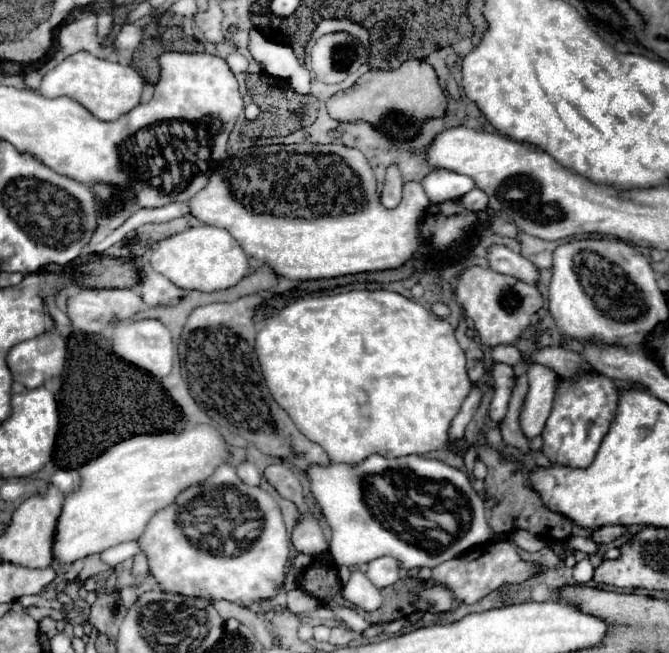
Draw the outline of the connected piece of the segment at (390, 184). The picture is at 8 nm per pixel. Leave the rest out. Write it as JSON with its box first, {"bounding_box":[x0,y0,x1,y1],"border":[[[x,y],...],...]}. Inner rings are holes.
{"bounding_box":[381,165,403,209],"border":[[[393,165],[387,169],[387,181],[385,181],[385,189],[381,195],[381,203],[387,209],[395,209],[401,201],[401,191],[403,191],[403,181],[401,181],[399,169]]]}

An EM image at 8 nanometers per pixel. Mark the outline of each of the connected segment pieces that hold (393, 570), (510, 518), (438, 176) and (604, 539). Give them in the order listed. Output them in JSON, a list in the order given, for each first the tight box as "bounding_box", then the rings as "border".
[{"bounding_box":[365,557,399,589],"border":[[[381,557],[381,559],[375,559],[373,563],[367,565],[365,575],[369,577],[369,581],[371,581],[375,587],[383,589],[383,587],[393,585],[393,583],[399,579],[399,567],[397,567],[397,561],[395,561],[395,559]]]},{"bounding_box":[463,391,573,539],"border":[[[489,391],[489,393],[483,397],[483,401],[481,401],[481,405],[479,405],[479,409],[477,409],[477,415],[473,415],[473,419],[471,419],[471,423],[467,425],[465,435],[463,435],[463,439],[465,439],[467,443],[471,443],[471,447],[475,447],[477,459],[481,459],[481,461],[487,465],[487,469],[489,469],[487,479],[485,479],[485,495],[487,495],[487,497],[485,497],[485,511],[487,511],[489,525],[491,525],[497,533],[513,533],[513,531],[517,531],[517,529],[525,529],[525,531],[535,533],[535,535],[539,535],[539,537],[549,535],[549,537],[553,537],[553,539],[569,539],[569,537],[573,535],[573,523],[571,523],[567,517],[549,511],[549,509],[541,503],[541,499],[537,497],[537,493],[535,493],[531,487],[525,485],[525,477],[523,477],[523,473],[521,473],[521,469],[519,469],[513,461],[505,459],[493,445],[485,443],[483,431],[485,431],[485,419],[487,419],[489,403],[491,403],[491,393],[493,393],[493,391]]]},{"bounding_box":[421,169,475,203],"border":[[[437,169],[429,173],[421,183],[431,199],[431,203],[443,203],[447,199],[457,199],[475,189],[475,181],[467,175],[459,175],[455,171]]]},{"bounding_box":[591,525,627,545],"border":[[[611,525],[611,527],[601,527],[601,529],[593,531],[593,533],[591,533],[591,539],[597,541],[597,543],[607,545],[607,543],[611,543],[611,541],[615,541],[615,539],[619,539],[619,537],[623,537],[623,535],[627,535],[627,527]]]}]

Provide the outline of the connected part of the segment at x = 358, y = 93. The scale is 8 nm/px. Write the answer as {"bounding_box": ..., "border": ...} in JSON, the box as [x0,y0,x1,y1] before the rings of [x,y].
{"bounding_box":[327,59,447,141],"border":[[[409,59],[393,71],[369,71],[355,87],[335,93],[327,101],[327,111],[341,123],[365,121],[371,123],[379,133],[395,141],[413,139],[421,127],[435,117],[443,117],[447,111],[447,97],[439,85],[435,69],[427,61]]]}

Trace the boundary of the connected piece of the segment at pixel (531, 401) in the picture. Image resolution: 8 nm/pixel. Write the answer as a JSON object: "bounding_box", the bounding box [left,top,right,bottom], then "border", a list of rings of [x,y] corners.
{"bounding_box":[521,365,559,439],"border":[[[531,365],[529,371],[529,393],[521,411],[521,429],[527,439],[537,437],[551,413],[551,403],[557,393],[559,375],[543,365]]]}

